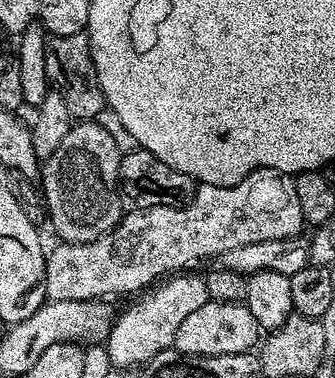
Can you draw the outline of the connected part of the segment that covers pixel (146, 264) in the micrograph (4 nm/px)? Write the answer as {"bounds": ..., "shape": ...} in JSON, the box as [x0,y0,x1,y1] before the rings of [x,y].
{"bounds":[46,168,304,300],"shape":[[[257,168],[248,178],[244,178],[236,186],[221,188],[220,186],[201,185],[195,191],[192,202],[185,208],[169,208],[168,206],[156,206],[155,208],[139,208],[130,210],[123,215],[122,221],[108,234],[101,236],[99,240],[84,242],[83,244],[67,244],[65,242],[55,243],[54,249],[49,249],[46,257],[46,298],[47,300],[92,300],[95,298],[114,298],[110,296],[122,296],[125,292],[141,293],[149,289],[159,278],[167,274],[178,274],[183,271],[185,264],[194,264],[197,260],[206,260],[209,256],[221,257],[228,250],[236,250],[236,246],[248,246],[248,242],[268,242],[272,238],[295,238],[298,232],[304,228],[304,221],[300,214],[300,198],[296,195],[296,182],[294,176],[288,172],[272,170],[271,168]]]}

